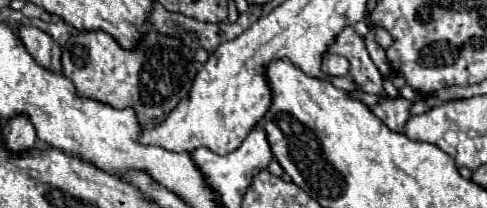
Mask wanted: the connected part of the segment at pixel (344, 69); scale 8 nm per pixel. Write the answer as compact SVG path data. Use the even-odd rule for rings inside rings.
M325 54L323 56L323 72L329 76L347 76L349 74L349 62L343 56L335 54Z

